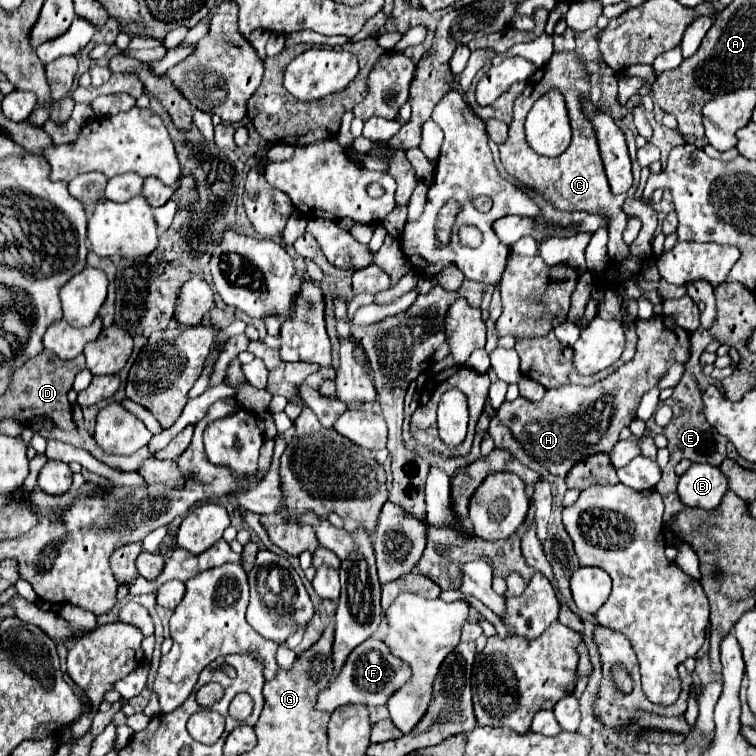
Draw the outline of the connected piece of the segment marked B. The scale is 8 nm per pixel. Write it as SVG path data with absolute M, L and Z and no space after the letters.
M694 463L678 481L678 497L686 507L716 509L728 491L726 475L708 463Z

